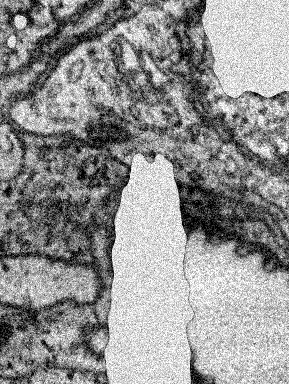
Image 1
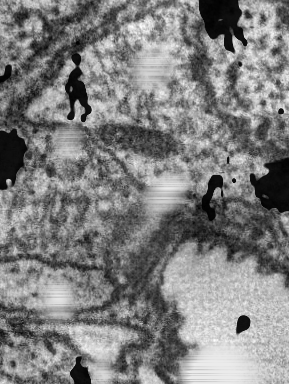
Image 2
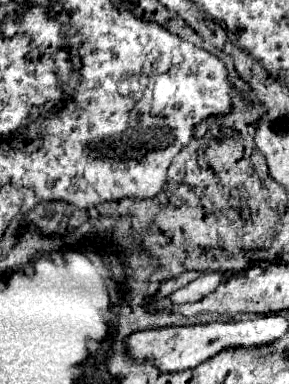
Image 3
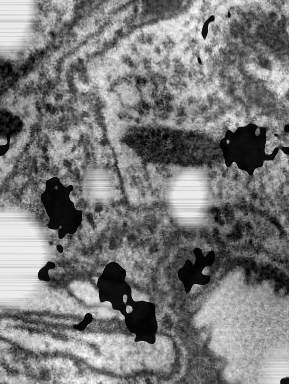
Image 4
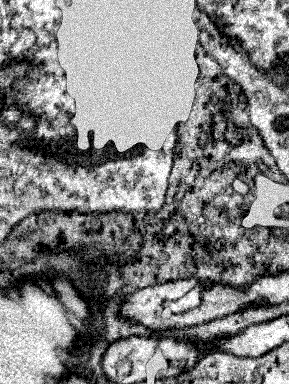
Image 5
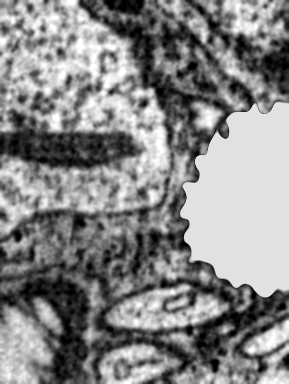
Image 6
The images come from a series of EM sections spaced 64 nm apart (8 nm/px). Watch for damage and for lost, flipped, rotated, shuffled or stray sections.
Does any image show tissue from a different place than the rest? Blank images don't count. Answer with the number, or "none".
none

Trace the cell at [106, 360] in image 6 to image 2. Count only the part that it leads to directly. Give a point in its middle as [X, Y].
[105, 344]

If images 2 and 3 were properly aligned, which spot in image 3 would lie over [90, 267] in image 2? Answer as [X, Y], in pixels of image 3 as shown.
[198, 267]

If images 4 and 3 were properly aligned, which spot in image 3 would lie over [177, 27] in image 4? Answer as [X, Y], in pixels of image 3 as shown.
[111, 27]

